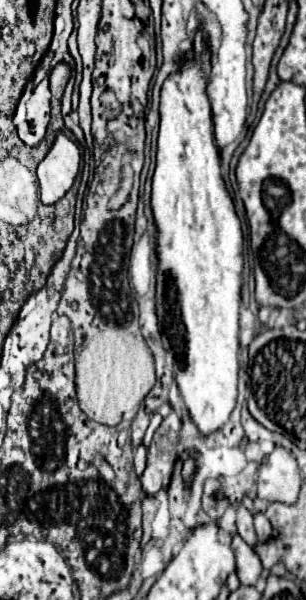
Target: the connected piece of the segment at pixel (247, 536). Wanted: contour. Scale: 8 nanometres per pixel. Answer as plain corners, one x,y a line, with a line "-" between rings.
239,504
237,506
237,532
239,536
251,544
251,546
259,546
259,544
265,544
261,540
255,540
255,528
253,528
253,514
243,506

